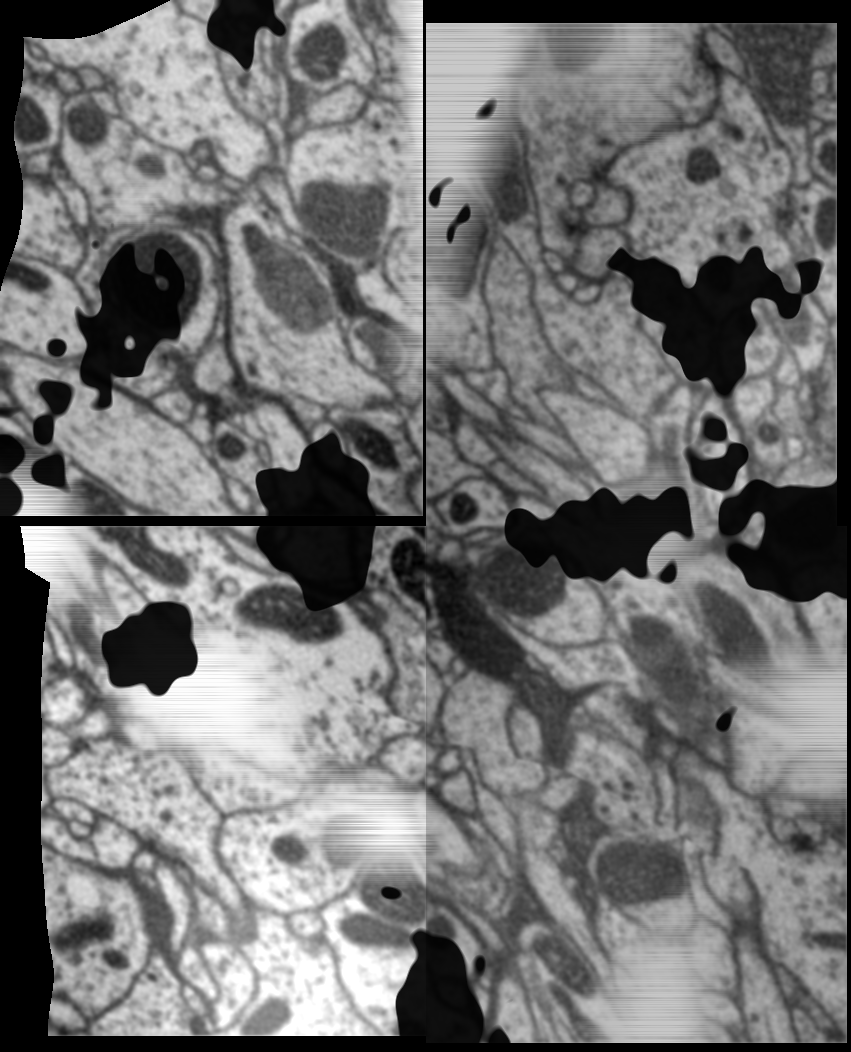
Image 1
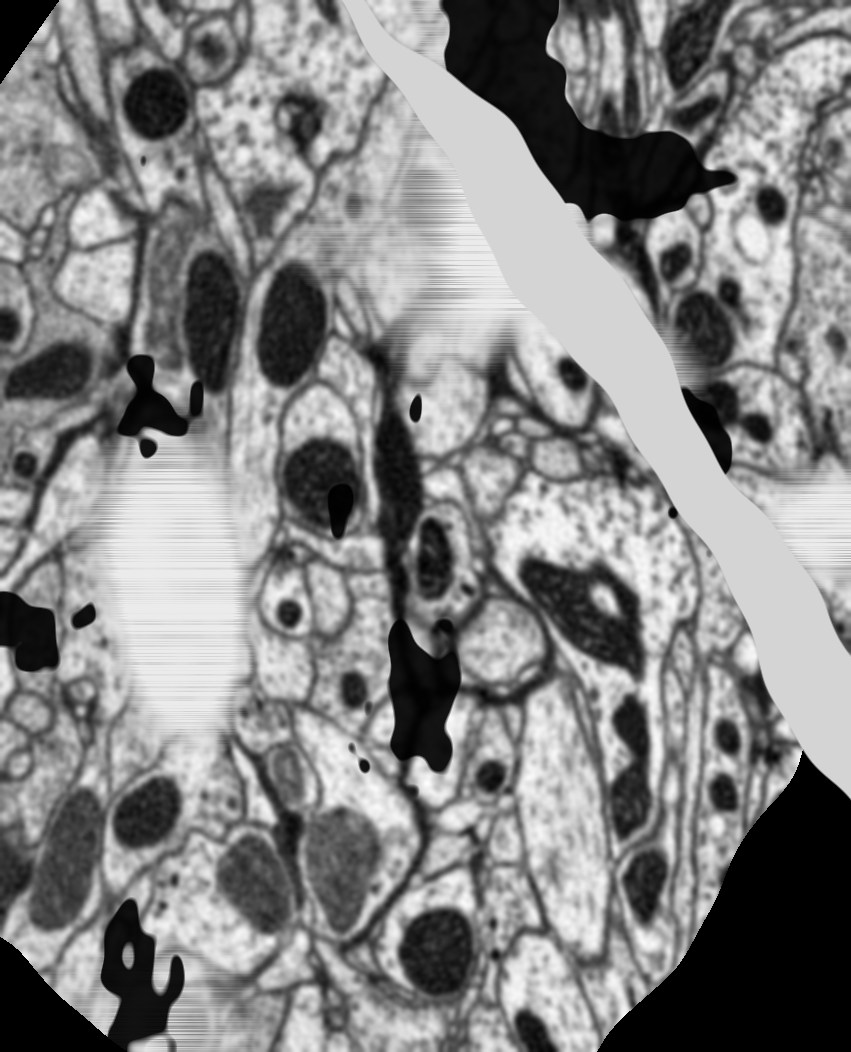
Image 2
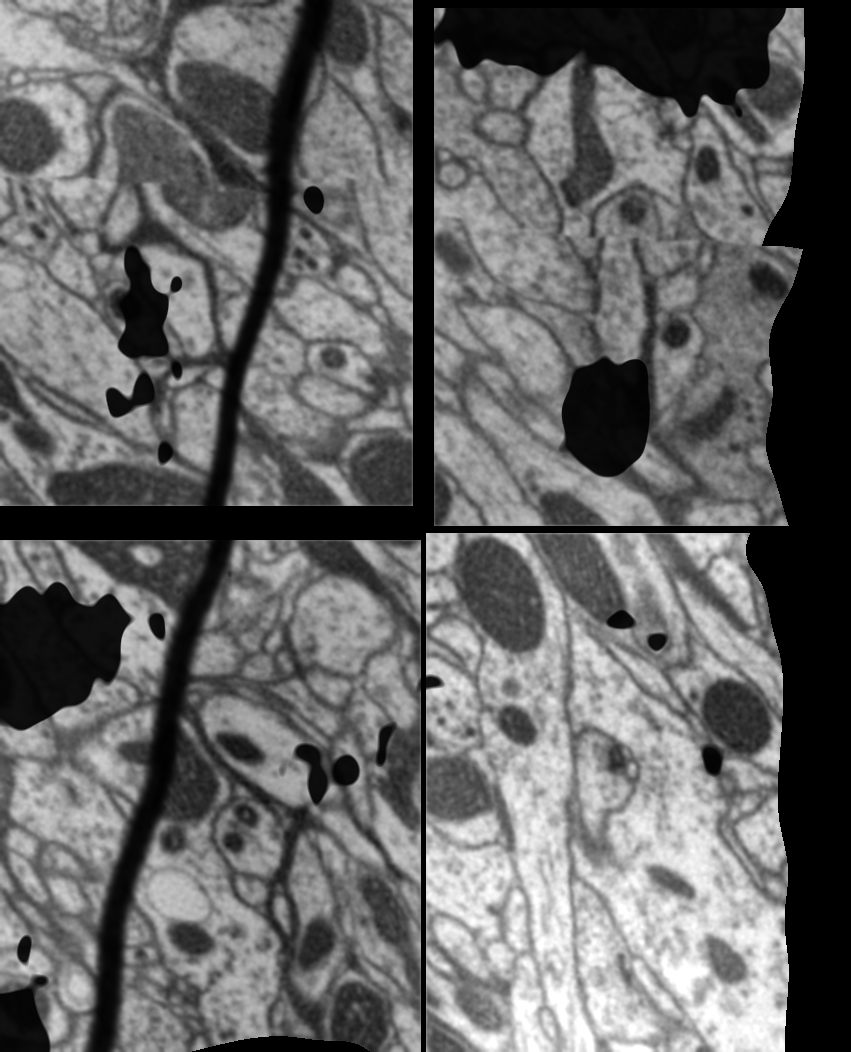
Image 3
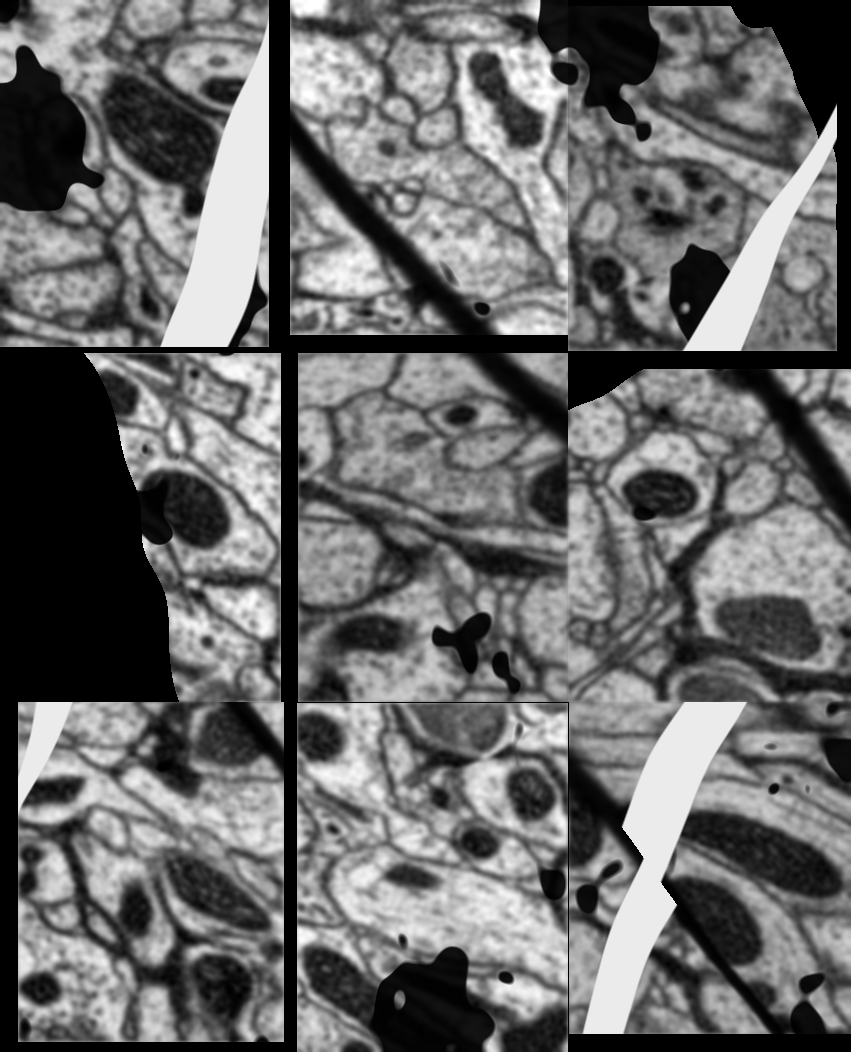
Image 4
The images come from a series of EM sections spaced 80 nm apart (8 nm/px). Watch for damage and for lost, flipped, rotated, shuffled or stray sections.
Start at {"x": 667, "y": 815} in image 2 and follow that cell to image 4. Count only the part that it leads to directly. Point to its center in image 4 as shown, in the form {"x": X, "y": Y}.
{"x": 328, "y": 961}

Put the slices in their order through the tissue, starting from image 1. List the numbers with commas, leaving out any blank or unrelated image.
1, 2, 3, 4

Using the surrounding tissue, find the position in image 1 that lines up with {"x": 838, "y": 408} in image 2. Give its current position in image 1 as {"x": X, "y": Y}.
{"x": 248, "y": 917}

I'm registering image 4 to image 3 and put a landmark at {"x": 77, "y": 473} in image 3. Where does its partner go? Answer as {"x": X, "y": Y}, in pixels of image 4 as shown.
{"x": 518, "y": 1023}

